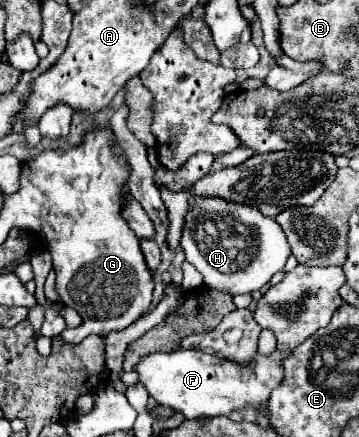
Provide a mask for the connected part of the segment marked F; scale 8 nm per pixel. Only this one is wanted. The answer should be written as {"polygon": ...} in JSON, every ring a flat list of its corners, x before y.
{"polygon":[[174,350,144,356,134,370,138,372,138,380,146,386,148,396,162,406,182,412,186,418,228,416,232,410,240,410,244,406,258,410,262,402,268,402,270,392,282,380,282,360,286,356,290,356,290,352,274,350,272,356,258,354,252,366,238,366,200,350]]}

